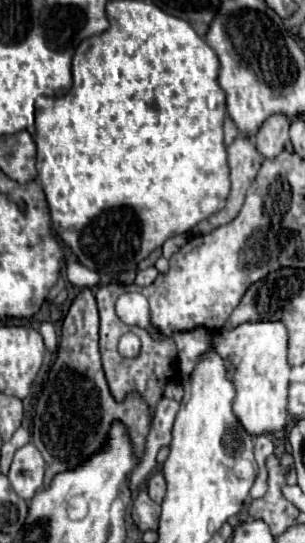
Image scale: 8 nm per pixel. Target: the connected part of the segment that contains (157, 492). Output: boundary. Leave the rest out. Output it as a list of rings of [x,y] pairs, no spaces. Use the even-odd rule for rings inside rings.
[[[158,471],[148,479],[148,495],[154,503],[162,503],[164,493],[166,493],[166,481],[164,481],[164,475]]]

